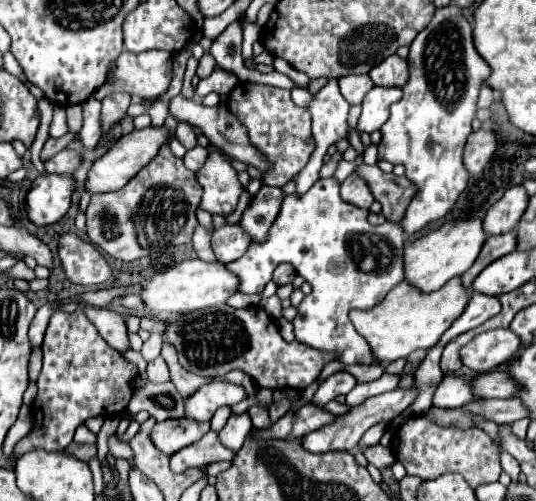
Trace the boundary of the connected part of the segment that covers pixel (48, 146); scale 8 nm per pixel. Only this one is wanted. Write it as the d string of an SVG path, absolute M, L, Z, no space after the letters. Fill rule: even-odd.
M72 133L64 135L64 137L58 137L58 139L48 137L48 141L44 143L44 147L42 147L42 151L40 151L40 159L42 159L42 161L46 161L46 159L54 157L58 151L62 151L64 147L68 147L68 143L70 143L72 139L74 139L74 135L72 135Z

